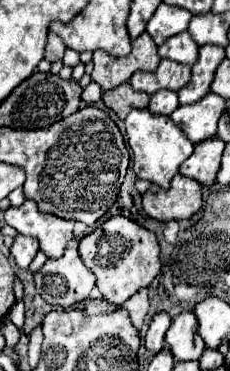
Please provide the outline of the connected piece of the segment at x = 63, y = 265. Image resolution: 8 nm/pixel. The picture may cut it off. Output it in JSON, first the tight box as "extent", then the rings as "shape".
{"extent":[35,241,95,307],"shape":[[[77,241],[69,243],[61,259],[49,259],[43,269],[35,273],[37,293],[53,307],[73,307],[89,299],[95,289],[93,273],[81,263]]]}

